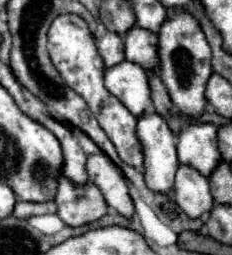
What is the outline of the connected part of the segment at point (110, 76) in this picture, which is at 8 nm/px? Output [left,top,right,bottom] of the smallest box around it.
[104,61,150,117]

